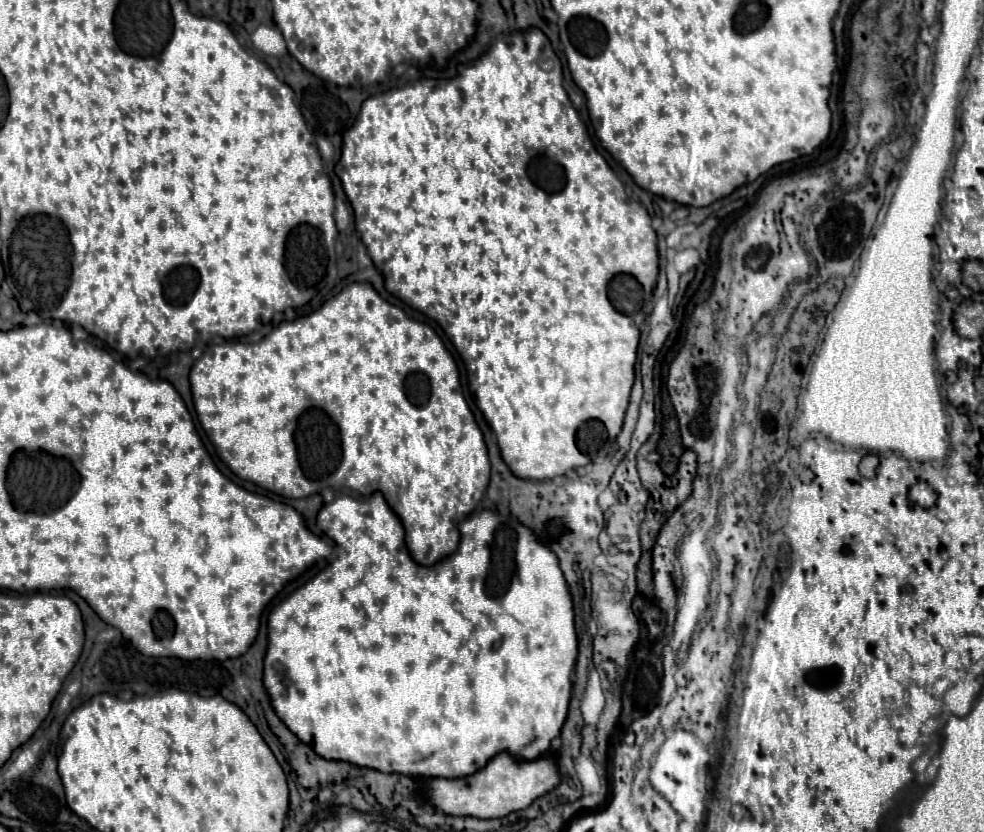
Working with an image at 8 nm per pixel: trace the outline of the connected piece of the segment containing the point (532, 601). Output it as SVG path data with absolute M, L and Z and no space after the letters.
M373 493L367 499L341 495L319 511L317 525L341 549L341 555L313 581L304 584L271 611L263 675L265 689L277 715L303 743L315 747L315 753L325 759L339 759L383 773L401 773L425 779L473 775L501 751L511 753L515 759L531 761L551 747L551 741L561 733L569 709L571 673L577 659L577 633L573 597L569 585L565 585L565 575L561 573L557 555L533 533L533 529L521 525L515 517L509 519L489 509L475 511L459 523L459 549L435 565L423 567L409 555L401 519L393 509L389 509L381 493Z

